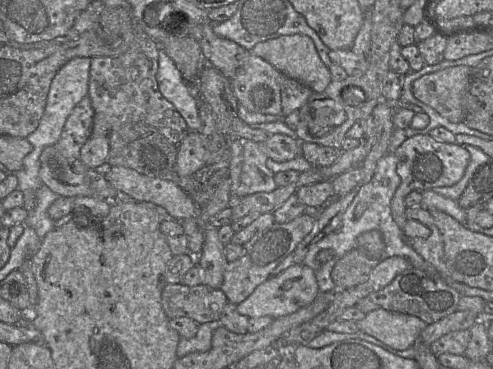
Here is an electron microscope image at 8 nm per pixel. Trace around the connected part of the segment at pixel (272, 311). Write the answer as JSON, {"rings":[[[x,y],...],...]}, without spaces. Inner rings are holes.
{"rings":[[[295,264],[280,274],[270,276],[266,281],[258,285],[244,301],[237,304],[237,311],[249,318],[270,316],[276,319],[308,306],[319,293],[315,271],[305,264]]]}

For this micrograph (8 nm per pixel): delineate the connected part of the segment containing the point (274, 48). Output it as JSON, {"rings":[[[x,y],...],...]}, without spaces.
{"rings":[[[302,34],[279,36],[257,43],[250,51],[287,77],[301,82],[314,92],[324,91],[332,81],[328,67],[321,60],[312,39],[308,36]]]}

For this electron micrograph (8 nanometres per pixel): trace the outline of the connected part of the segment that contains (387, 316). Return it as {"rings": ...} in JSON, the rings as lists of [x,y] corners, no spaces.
{"rings":[[[376,309],[357,321],[359,329],[383,343],[397,349],[407,350],[420,341],[420,334],[427,324],[416,316]]]}

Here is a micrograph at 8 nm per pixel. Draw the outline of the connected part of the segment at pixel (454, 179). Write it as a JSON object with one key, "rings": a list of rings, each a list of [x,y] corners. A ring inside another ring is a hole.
{"rings":[[[418,134],[407,138],[394,151],[394,154],[398,158],[396,171],[401,183],[391,201],[392,216],[408,239],[427,238],[431,234],[431,229],[417,220],[406,217],[405,197],[413,190],[424,191],[456,184],[466,171],[470,161],[470,153],[458,143],[445,143],[431,137],[429,134]]]}

